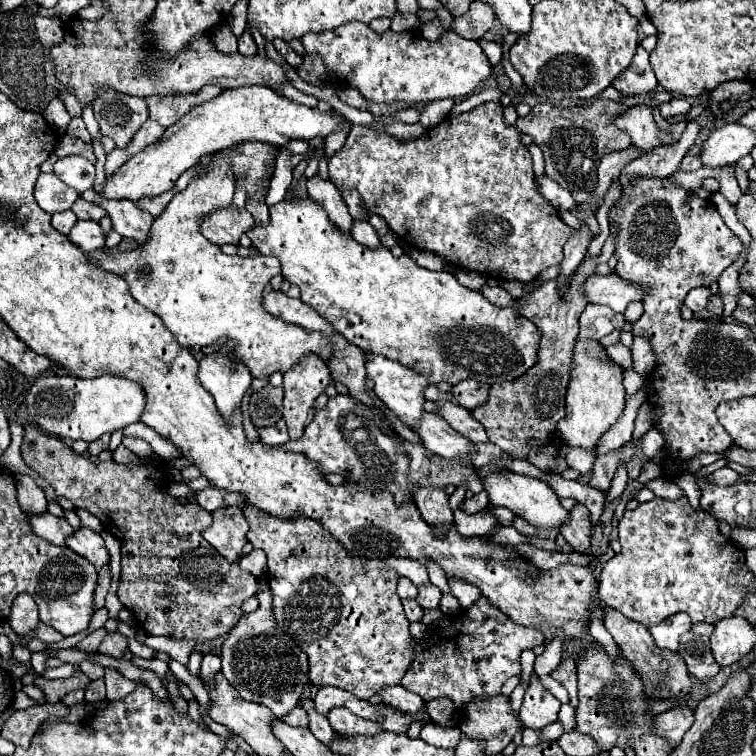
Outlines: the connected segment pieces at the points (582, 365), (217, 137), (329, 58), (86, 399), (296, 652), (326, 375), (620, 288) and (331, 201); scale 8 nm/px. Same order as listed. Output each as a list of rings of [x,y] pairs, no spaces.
[[[576,341],[574,347],[572,379],[566,393],[566,417],[558,421],[556,429],[570,447],[582,447],[596,451],[602,435],[618,421],[624,411],[624,387],[622,367],[608,359],[604,347],[598,341]]]
[[[264,85],[226,89],[226,93],[220,93],[216,99],[194,107],[188,115],[184,115],[184,119],[168,127],[154,145],[148,145],[144,151],[136,153],[128,163],[124,163],[114,175],[106,177],[106,185],[100,195],[106,199],[130,201],[154,197],[172,189],[176,179],[186,169],[196,165],[202,155],[212,155],[244,141],[266,141],[276,147],[284,147],[290,139],[326,137],[334,129],[340,129],[342,121],[344,117],[298,105]]]
[[[360,21],[340,25],[324,33],[306,33],[302,39],[306,55],[322,57],[326,69],[360,91],[372,103],[396,105],[398,101],[416,105],[436,99],[458,99],[472,95],[490,75],[492,67],[476,41],[468,41],[454,31],[444,33],[436,43],[426,41],[420,33],[384,33],[372,31]]]
[[[42,375],[26,395],[26,407],[32,421],[48,435],[60,439],[96,441],[104,433],[114,433],[136,423],[144,411],[146,395],[140,385],[124,377],[102,375],[96,379],[76,379],[70,375]]]
[[[258,589],[260,607],[244,615],[222,645],[222,673],[242,699],[268,707],[276,717],[286,717],[302,699],[308,677],[308,657],[290,635],[278,629],[272,615],[272,591]]]
[[[308,355],[300,365],[284,373],[284,407],[282,419],[288,425],[288,435],[292,441],[302,437],[304,425],[308,421],[308,411],[312,409],[318,395],[326,391],[332,383],[330,369],[316,355]]]
[[[616,273],[606,277],[600,277],[600,275],[588,277],[582,285],[582,293],[586,295],[588,303],[608,305],[616,313],[624,313],[628,303],[644,299],[644,293],[640,287],[624,283]]]
[[[314,175],[308,179],[306,183],[308,187],[308,195],[318,201],[320,205],[324,205],[328,217],[332,219],[332,223],[344,231],[344,233],[350,233],[352,229],[352,217],[348,213],[348,207],[340,195],[340,191],[336,189],[336,185],[332,185],[328,179],[322,179],[320,175]]]

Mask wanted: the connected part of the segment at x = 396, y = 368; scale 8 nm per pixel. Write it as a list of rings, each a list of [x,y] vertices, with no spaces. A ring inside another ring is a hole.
[[[372,355],[366,361],[366,373],[368,379],[374,381],[374,393],[378,395],[380,401],[384,401],[384,405],[410,429],[414,429],[422,415],[424,415],[424,389],[430,385],[426,375],[416,373],[414,369],[408,369],[392,359],[386,359],[382,355]]]

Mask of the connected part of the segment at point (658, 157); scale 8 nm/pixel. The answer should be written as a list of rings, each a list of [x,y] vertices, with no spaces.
[[[688,121],[688,127],[678,143],[674,145],[660,145],[654,151],[644,153],[640,159],[632,161],[628,167],[624,167],[620,183],[624,189],[630,189],[630,177],[632,175],[652,175],[652,177],[670,177],[680,169],[680,161],[692,147],[694,139],[698,135],[698,125],[694,121]]]

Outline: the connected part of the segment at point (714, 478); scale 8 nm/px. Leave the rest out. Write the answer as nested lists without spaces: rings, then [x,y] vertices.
[[[724,467],[724,469],[714,471],[714,473],[708,475],[706,479],[708,479],[708,483],[712,483],[712,485],[734,485],[734,483],[738,481],[738,477],[740,477],[740,475],[738,475],[736,471]]]

